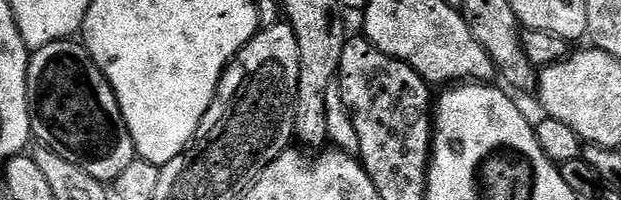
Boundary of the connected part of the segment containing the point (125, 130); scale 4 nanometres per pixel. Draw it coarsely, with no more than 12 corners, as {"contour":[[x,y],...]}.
{"contour":[[86,45],[31,54],[33,134],[106,184],[135,162]]}

